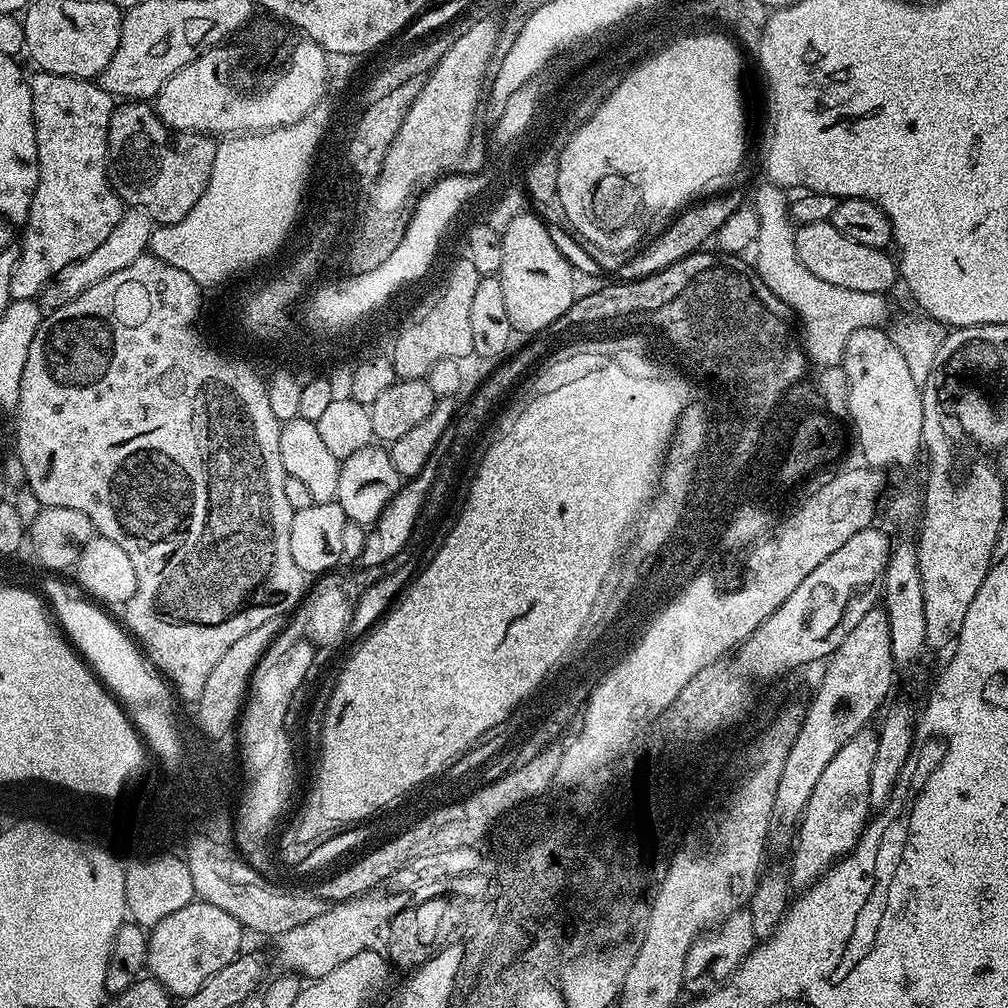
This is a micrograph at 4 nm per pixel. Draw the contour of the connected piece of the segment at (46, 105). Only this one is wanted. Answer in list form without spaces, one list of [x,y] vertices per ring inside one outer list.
[[[33,71],[28,85],[30,86],[30,94],[32,95],[32,113],[34,114],[34,126],[36,127],[36,145],[38,146],[38,170],[40,177],[38,178],[38,186],[34,190],[34,198],[32,205],[28,211],[28,219],[22,225],[24,231],[24,241],[19,241],[18,255],[16,257],[16,265],[14,266],[14,274],[10,278],[10,294],[12,300],[36,300],[41,295],[44,288],[54,281],[55,275],[58,274],[64,266],[70,262],[78,262],[80,258],[85,258],[92,250],[98,249],[102,242],[109,237],[110,232],[114,230],[120,220],[120,216],[125,212],[125,205],[120,199],[120,195],[112,188],[112,181],[108,179],[108,127],[110,126],[110,118],[112,111],[118,107],[117,101],[99,83],[92,80],[79,80],[73,76],[63,76],[62,74],[54,74],[53,72]]]

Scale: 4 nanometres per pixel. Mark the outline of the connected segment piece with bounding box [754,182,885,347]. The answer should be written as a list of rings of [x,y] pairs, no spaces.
[[[763,182],[756,188],[756,201],[754,207],[758,214],[758,238],[754,245],[754,253],[756,252],[756,260],[754,259],[754,267],[756,273],[762,278],[762,282],[766,282],[766,286],[770,286],[772,293],[779,298],[780,301],[787,306],[792,315],[798,321],[798,336],[801,341],[805,338],[828,338],[828,340],[838,340],[838,344],[846,346],[846,338],[850,338],[850,334],[854,334],[856,326],[868,328],[868,322],[875,322],[877,326],[883,325],[884,320],[884,300],[885,297],[880,294],[866,294],[859,292],[854,294],[854,290],[846,290],[842,286],[834,286],[830,282],[826,282],[823,278],[817,278],[816,275],[810,274],[810,270],[806,270],[806,266],[802,266],[802,258],[798,258],[798,250],[796,249],[796,228],[793,225],[792,218],[788,214],[788,205],[790,196],[785,189],[780,188],[777,184],[771,182]]]

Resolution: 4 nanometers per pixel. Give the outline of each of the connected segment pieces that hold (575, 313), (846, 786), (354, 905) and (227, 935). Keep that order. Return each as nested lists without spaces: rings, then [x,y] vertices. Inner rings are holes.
[[[710,250],[692,252],[686,258],[679,259],[678,262],[672,263],[662,271],[655,272],[641,280],[616,280],[614,284],[613,282],[608,282],[599,292],[577,298],[566,314],[562,316],[562,322],[566,322],[564,326],[576,322],[580,327],[586,328],[588,324],[598,324],[606,320],[610,320],[609,322],[617,321],[622,312],[637,311],[642,308],[655,308],[658,304],[671,301],[676,292],[685,289],[688,280],[702,276],[704,268],[708,268],[709,264],[712,264],[713,254],[714,252]]]
[[[871,727],[862,729],[854,738],[830,758],[826,770],[814,785],[814,794],[806,802],[804,814],[798,821],[800,833],[796,836],[796,849],[792,852],[792,876],[797,889],[803,890],[815,884],[842,856],[847,856],[860,841],[869,823],[872,799],[870,798],[870,770],[874,770],[874,758],[878,751],[878,735]]]
[[[366,893],[349,901],[325,907],[322,914],[282,933],[275,941],[276,956],[281,969],[295,970],[301,977],[317,978],[330,974],[335,967],[365,950],[376,947],[376,934],[382,922],[392,914],[394,898],[367,896]]]
[[[193,902],[174,910],[170,918],[162,918],[150,930],[148,937],[148,963],[151,979],[158,981],[173,998],[194,994],[206,978],[218,974],[242,951],[245,929],[225,910],[203,902]]]

